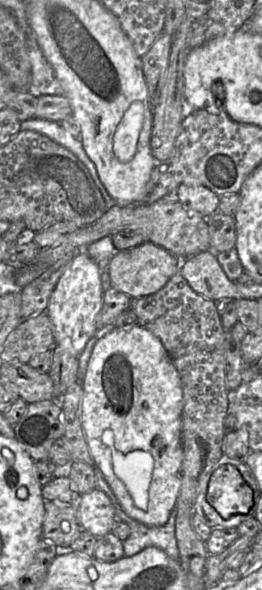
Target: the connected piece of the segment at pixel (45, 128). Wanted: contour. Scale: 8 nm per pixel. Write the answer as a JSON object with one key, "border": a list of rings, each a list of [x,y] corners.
{"border":[[[34,118],[21,122],[21,130],[30,130],[38,132],[61,146],[67,148],[86,166],[89,170],[96,186],[100,190],[108,209],[114,207],[116,203],[110,196],[109,192],[102,183],[95,164],[86,154],[82,142],[80,139],[76,139],[71,136],[59,122],[43,120],[39,118]]]}

